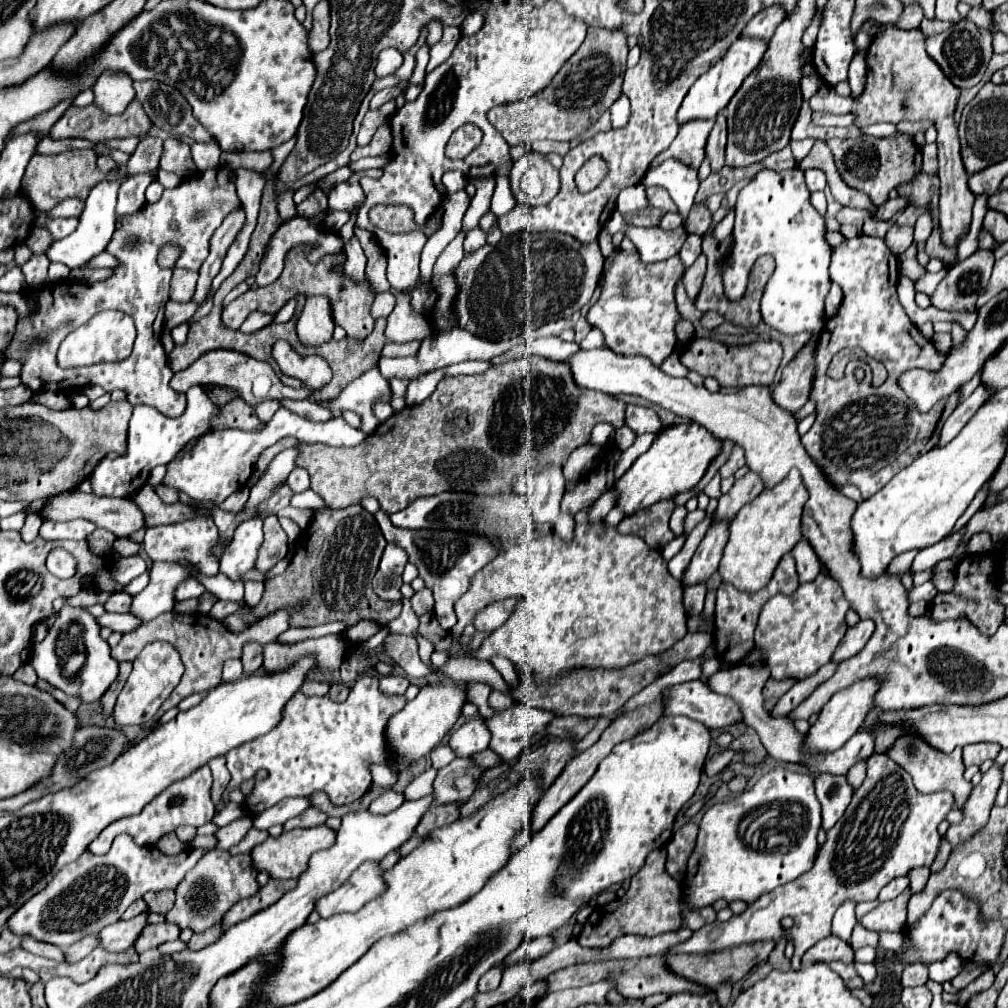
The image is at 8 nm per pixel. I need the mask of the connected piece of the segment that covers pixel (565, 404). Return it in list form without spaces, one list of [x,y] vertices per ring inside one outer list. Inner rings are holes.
[[[529,355],[529,357],[523,357],[523,359],[515,359],[515,361],[509,361],[509,363],[503,363],[503,365],[497,365],[497,367],[489,367],[485,373],[481,375],[457,375],[457,377],[445,377],[439,381],[435,393],[425,399],[423,403],[419,405],[413,405],[413,407],[405,407],[401,409],[399,413],[393,413],[393,417],[389,417],[387,421],[383,421],[371,435],[365,443],[357,445],[357,447],[331,447],[331,445],[321,445],[321,443],[315,443],[315,445],[303,445],[299,443],[297,439],[293,437],[283,437],[277,445],[271,445],[265,453],[261,453],[259,461],[257,461],[257,469],[263,473],[267,469],[267,465],[271,463],[271,459],[287,449],[287,447],[295,447],[299,445],[299,457],[297,457],[297,465],[299,467],[305,467],[311,475],[311,489],[325,501],[327,507],[331,509],[343,509],[343,507],[349,507],[353,503],[359,503],[361,499],[365,497],[375,497],[381,505],[381,509],[391,515],[391,513],[397,513],[401,509],[405,509],[413,499],[417,497],[427,497],[427,495],[437,495],[437,493],[445,493],[445,491],[467,491],[467,493],[511,493],[513,491],[513,481],[515,477],[527,469],[527,463],[533,461],[539,469],[545,467],[545,465],[565,465],[569,453],[585,443],[589,443],[591,439],[591,431],[597,423],[601,421],[611,421],[615,427],[621,427],[623,425],[623,415],[625,415],[625,403],[619,401],[617,397],[605,397],[605,393],[593,393],[589,389],[577,389],[577,385],[573,385],[573,375],[569,373],[569,365],[565,365],[565,361],[553,361],[553,359],[545,359],[545,357],[539,357],[539,355]]]

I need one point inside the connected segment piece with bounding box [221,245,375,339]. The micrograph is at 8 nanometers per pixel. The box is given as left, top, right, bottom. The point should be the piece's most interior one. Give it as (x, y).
(350, 301)

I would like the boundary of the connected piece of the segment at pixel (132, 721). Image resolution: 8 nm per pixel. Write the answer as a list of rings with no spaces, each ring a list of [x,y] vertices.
[[[165,641],[149,643],[141,651],[141,655],[133,661],[133,671],[115,703],[113,715],[115,715],[117,727],[143,725],[143,723],[151,721],[155,717],[155,713],[159,711],[161,703],[171,695],[171,691],[179,683],[181,675],[183,675],[183,663],[179,659],[179,653]]]

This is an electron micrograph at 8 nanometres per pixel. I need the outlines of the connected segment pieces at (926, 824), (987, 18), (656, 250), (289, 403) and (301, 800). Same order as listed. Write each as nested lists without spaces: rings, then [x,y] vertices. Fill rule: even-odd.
[[[873,753],[867,759],[867,777],[863,785],[855,791],[851,805],[847,807],[845,815],[835,823],[833,829],[827,831],[825,843],[817,851],[817,859],[811,871],[803,873],[795,881],[773,889],[771,893],[761,895],[755,903],[751,903],[743,913],[733,915],[729,921],[713,921],[713,925],[703,925],[699,931],[693,933],[691,939],[683,941],[681,945],[675,945],[667,951],[667,955],[677,955],[677,953],[711,953],[711,951],[721,951],[721,949],[731,949],[737,945],[747,945],[747,943],[757,943],[757,941],[774,941],[781,939],[791,942],[794,945],[794,954],[791,958],[791,968],[801,967],[801,955],[815,945],[819,939],[827,937],[831,933],[831,917],[841,907],[845,901],[875,901],[879,891],[895,877],[907,875],[915,867],[931,867],[935,861],[943,837],[937,833],[937,825],[947,817],[951,807],[955,805],[951,793],[931,793],[923,795],[919,793],[911,777],[905,769],[901,769],[895,761],[891,761],[883,753]],[[783,917],[793,917],[793,927],[785,929],[781,925]]]
[[[981,5],[975,6],[969,12],[967,19],[975,23],[978,27],[984,28],[992,33],[993,24],[991,13]]]
[[[617,211],[613,213],[613,217],[605,225],[605,231],[609,235],[613,235],[611,221],[613,221],[613,233],[625,231],[625,235],[635,243],[643,263],[655,263],[655,261],[663,261],[663,259],[677,255],[685,237],[687,237],[687,231],[683,227],[677,227],[673,231],[663,231],[661,227],[651,227],[651,229],[635,227],[635,225],[627,227],[623,215],[619,215]]]
[[[285,399],[285,401],[279,401],[283,407],[287,407],[289,411],[305,417],[305,419],[311,419],[315,422],[325,422],[327,419],[331,419],[331,412],[323,407],[320,407],[316,403],[311,401],[293,401],[293,399]]]
[[[297,797],[297,799],[279,801],[277,805],[269,807],[265,813],[253,817],[253,827],[267,831],[267,829],[273,827],[273,825],[283,825],[287,819],[299,815],[299,813],[305,811],[307,807],[311,807],[311,803],[309,803],[307,797]]]

